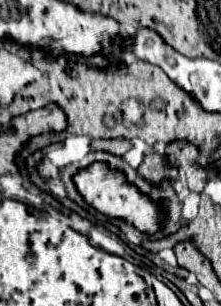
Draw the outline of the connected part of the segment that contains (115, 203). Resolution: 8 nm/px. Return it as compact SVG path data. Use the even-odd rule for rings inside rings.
M94 163L92 167L80 171L74 177L74 183L86 203L90 203L96 211L108 215L108 217L120 217L128 223L132 223L136 229L142 229L144 233L156 233L160 229L160 211L158 205L152 203L148 197L144 197L134 185L128 185L120 173L110 171L104 163Z

